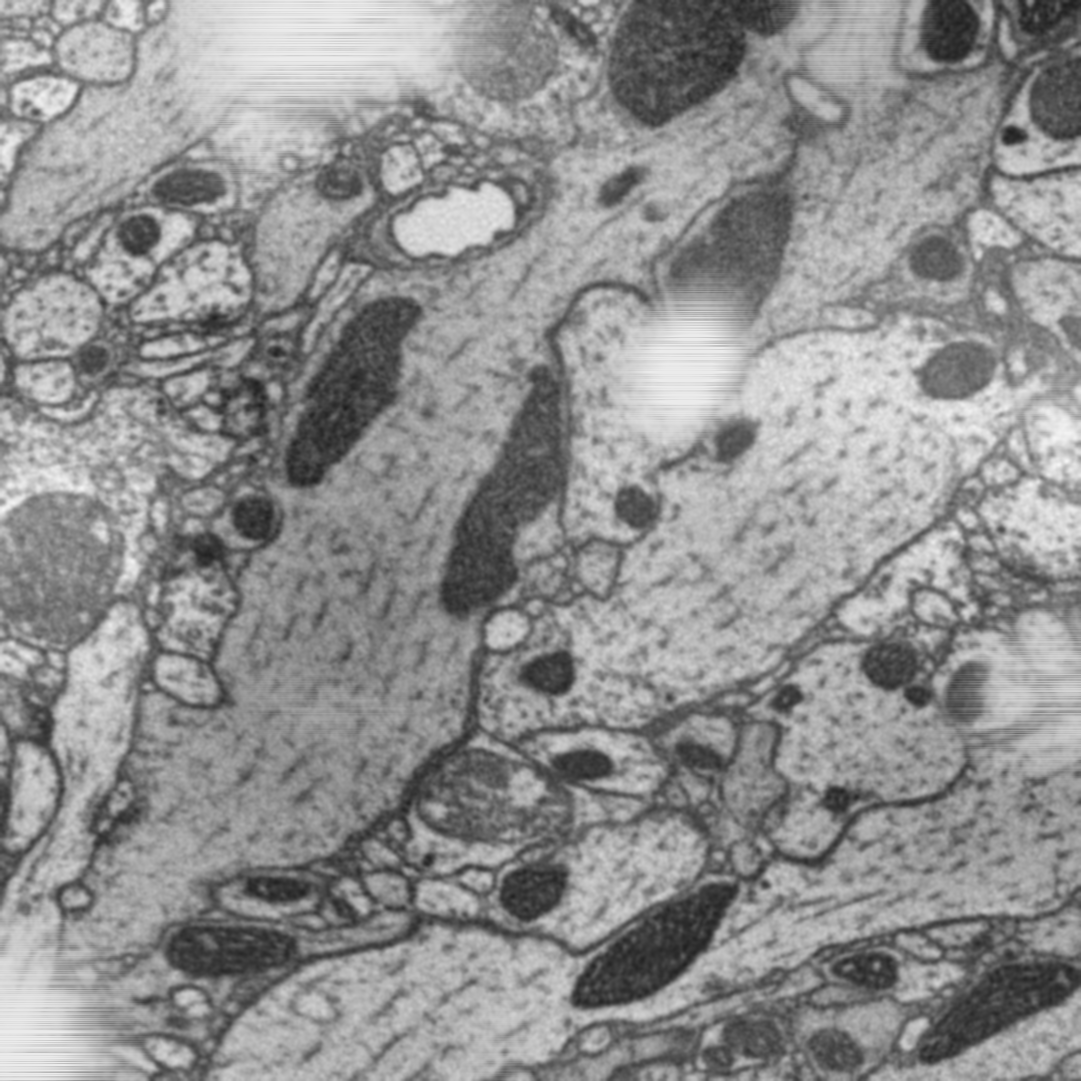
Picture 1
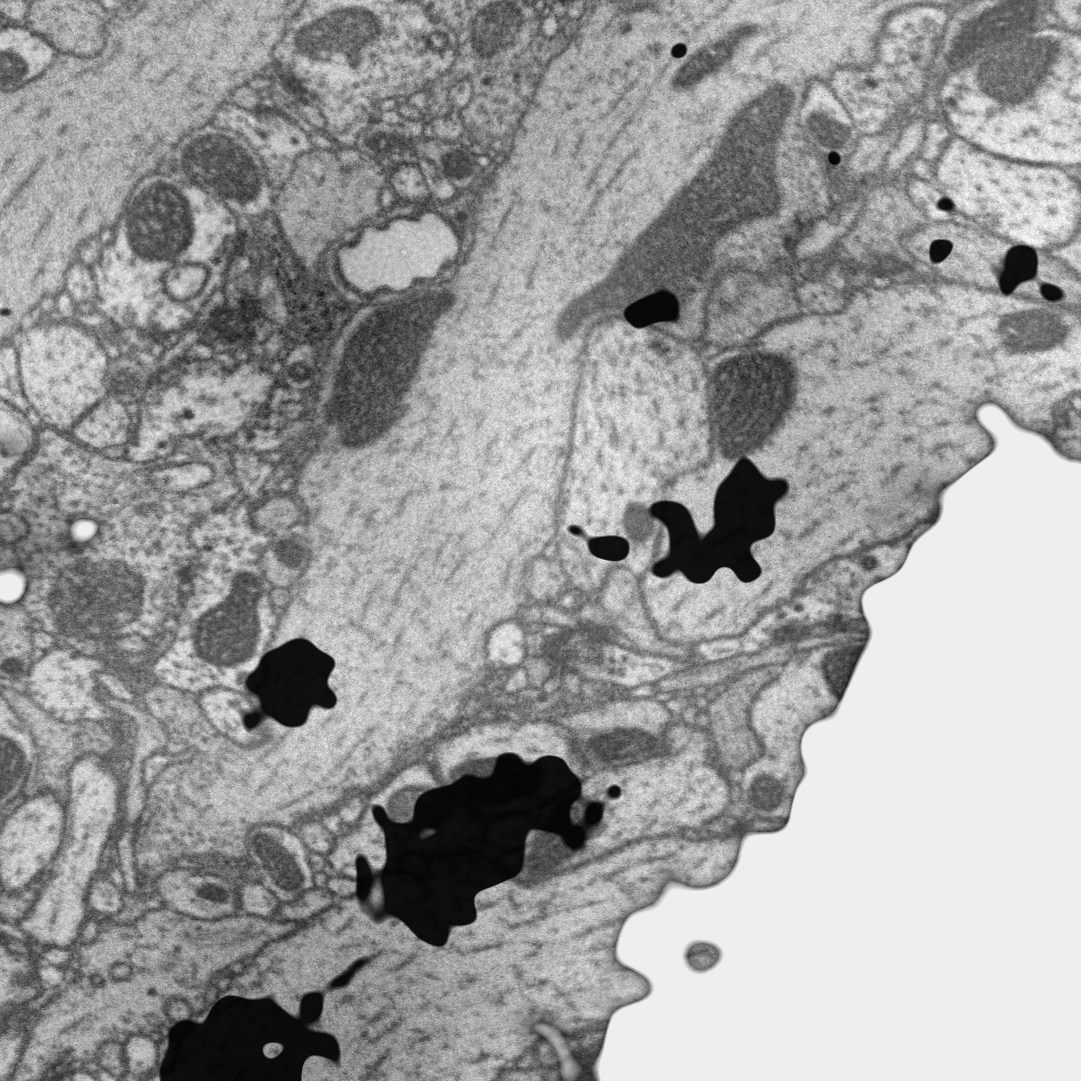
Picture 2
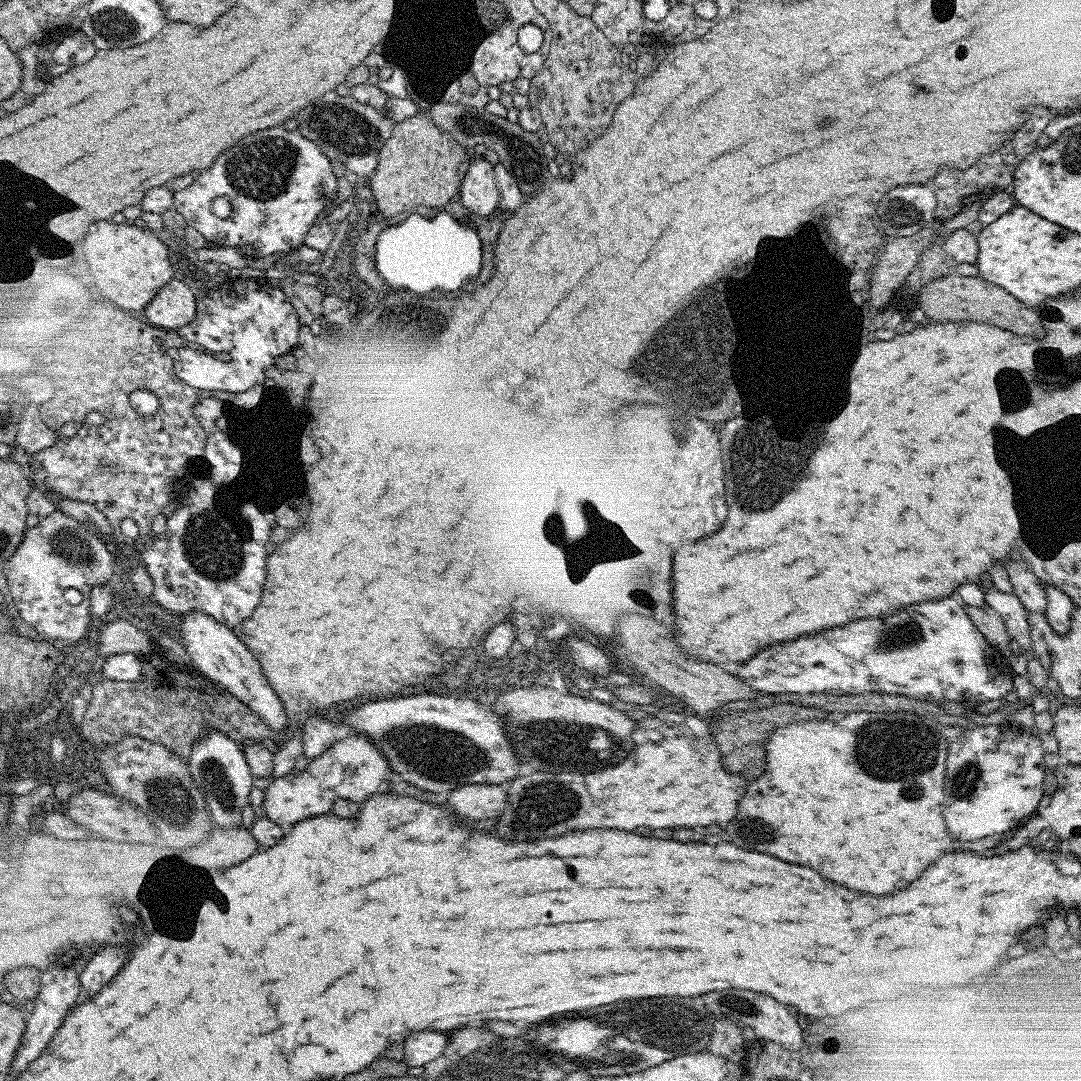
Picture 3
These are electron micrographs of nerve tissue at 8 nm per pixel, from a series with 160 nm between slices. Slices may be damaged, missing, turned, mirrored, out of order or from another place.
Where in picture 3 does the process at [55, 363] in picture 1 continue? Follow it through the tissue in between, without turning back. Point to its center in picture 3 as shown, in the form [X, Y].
[174, 307]

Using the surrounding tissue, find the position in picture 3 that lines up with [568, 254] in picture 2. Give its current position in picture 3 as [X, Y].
[607, 310]

